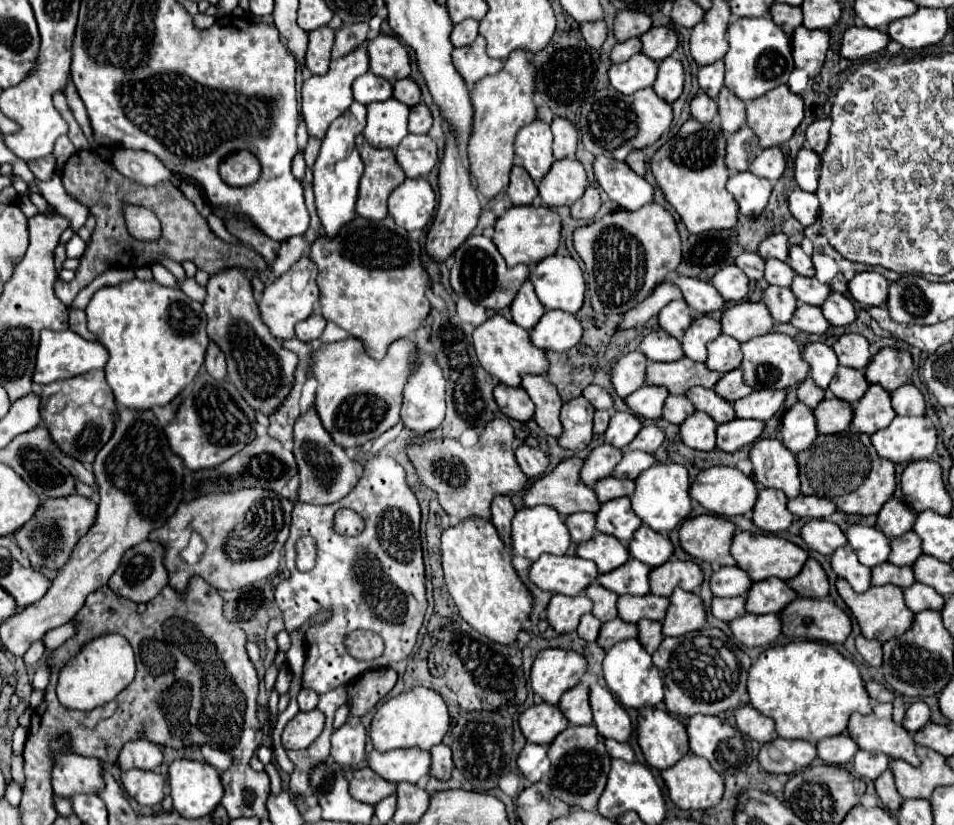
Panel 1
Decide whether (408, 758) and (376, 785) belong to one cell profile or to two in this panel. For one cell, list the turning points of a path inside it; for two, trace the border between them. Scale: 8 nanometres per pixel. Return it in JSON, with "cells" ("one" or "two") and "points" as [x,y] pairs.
{"cells":"two","points":[[368,766],[373,768],[374,772],[378,773],[378,776],[382,776],[382,778],[397,785]]}

